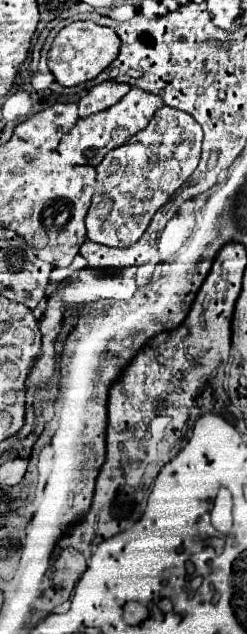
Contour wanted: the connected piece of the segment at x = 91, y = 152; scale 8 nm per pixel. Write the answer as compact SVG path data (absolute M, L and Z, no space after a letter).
M133 87L119 103L115 103L113 107L91 115L87 119L79 119L75 123L75 127L63 135L57 151L73 165L99 165L103 161L103 157L115 149L121 147L123 143L129 141L129 137L133 137L135 133L139 133L141 129L147 127L147 123L151 121L151 117L155 115L157 109L161 109L165 103L163 99L159 99L153 93L147 93L139 87Z

